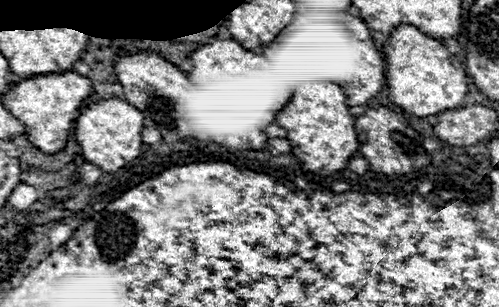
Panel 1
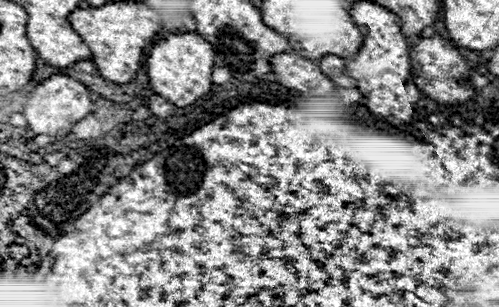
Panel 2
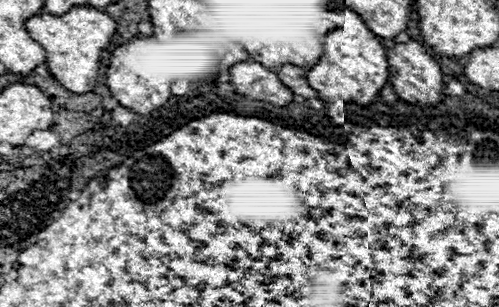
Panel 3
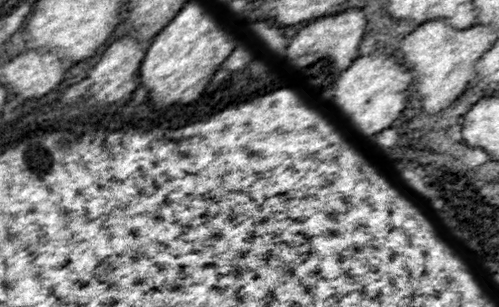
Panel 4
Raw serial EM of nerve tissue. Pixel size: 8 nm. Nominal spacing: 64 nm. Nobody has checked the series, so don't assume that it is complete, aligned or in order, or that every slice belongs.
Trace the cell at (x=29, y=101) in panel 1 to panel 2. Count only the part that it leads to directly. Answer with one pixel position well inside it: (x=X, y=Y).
(x=119, y=34)

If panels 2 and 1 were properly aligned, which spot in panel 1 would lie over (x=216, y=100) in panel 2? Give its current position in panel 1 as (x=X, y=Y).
(x=143, y=159)

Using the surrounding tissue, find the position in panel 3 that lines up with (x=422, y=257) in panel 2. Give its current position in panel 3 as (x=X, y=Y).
(x=384, y=244)

